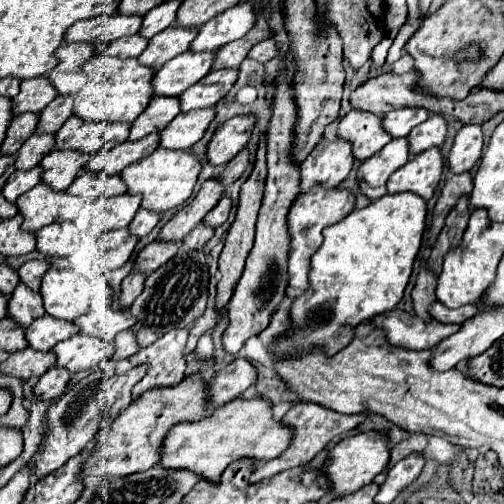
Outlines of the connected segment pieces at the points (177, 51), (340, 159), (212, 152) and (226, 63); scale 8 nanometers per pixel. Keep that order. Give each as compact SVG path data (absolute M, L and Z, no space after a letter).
M171 25L165 31L161 31L159 35L155 35L153 39L149 39L147 49L143 51L143 55L139 55L139 61L151 69L159 69L161 65L165 65L169 59L189 51L191 41L195 39L199 31L195 27L179 27L179 25Z
M339 137L321 139L319 147L301 163L301 195L311 191L315 185L323 189L337 187L351 171L353 155L351 145L343 143Z
M237 115L223 123L207 147L209 163L215 167L227 165L247 145L255 123L257 115Z
M247 39L227 43L225 47L221 47L217 51L213 69L239 69L239 65L243 63L243 59L247 57L247 53L253 45L255 45L255 41L247 41Z

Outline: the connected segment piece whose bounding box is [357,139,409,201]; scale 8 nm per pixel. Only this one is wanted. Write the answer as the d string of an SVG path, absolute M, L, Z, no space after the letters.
M393 139L379 153L365 159L357 171L361 183L361 193L371 201L383 197L387 193L385 183L393 171L403 167L409 159L407 139Z

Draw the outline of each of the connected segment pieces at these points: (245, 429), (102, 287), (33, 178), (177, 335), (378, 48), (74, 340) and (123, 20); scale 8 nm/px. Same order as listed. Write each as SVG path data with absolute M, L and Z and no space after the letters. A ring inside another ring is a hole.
M239 397L239 399L225 403L223 407L217 407L211 415L207 415L195 423L179 423L179 425L171 427L171 431L165 435L163 445L159 449L159 465L163 469L187 469L187 471L199 475L203 481L219 485L221 473L233 461L237 461L237 459L253 459L253 461L261 461L261 463L271 461L277 455L281 455L283 449L287 449L289 441L291 441L291 431L287 431L287 427L283 427L279 421L271 419L271 405L265 399L253 397L253 399L245 401Z
M51 269L47 275L43 275L41 295L45 311L57 319L67 321L83 315L97 295L101 295L105 303L113 301L109 277L101 275L101 281L91 281L67 269Z
M37 165L37 167L29 169L29 171L15 171L15 173L7 179L7 183L5 183L5 187L3 187L1 193L3 193L3 197L5 197L7 201L15 203L19 195L23 195L23 193L29 191L31 187L35 187L39 181L41 181L41 165Z
M173 329L165 333L161 339L157 339L153 345L143 347L129 357L133 367L147 365L145 377L133 387L133 401L151 389L173 387L183 379L183 347L187 343L187 335L187 329Z
M383 37L377 45L375 45L375 49L373 49L373 53L371 53L371 61L377 65L377 67L381 67L383 63L385 63L385 57L387 57L387 49L391 47L391 37Z
M77 333L71 339L57 343L53 347L53 353L57 355L59 367L77 373L83 369L91 369L105 359L111 359L111 355L115 353L115 343Z
M97 15L87 21L77 21L65 35L65 43L111 43L121 37L135 35L143 23L143 17L139 15Z

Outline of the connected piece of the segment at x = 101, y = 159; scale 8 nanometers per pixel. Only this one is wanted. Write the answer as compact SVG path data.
M151 133L151 135L137 139L137 141L125 141L125 143L119 143L117 147L109 149L109 151L99 151L87 163L85 171L89 171L89 173L107 171L111 175L117 175L125 167L133 165L135 161L151 155L151 151L155 151L157 147L159 147L159 133Z

